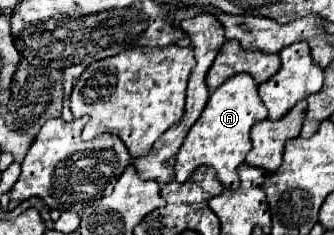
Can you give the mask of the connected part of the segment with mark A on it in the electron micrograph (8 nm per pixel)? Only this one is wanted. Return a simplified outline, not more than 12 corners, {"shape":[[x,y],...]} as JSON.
{"shape":[[227,78],[175,154],[175,180],[211,166],[237,188],[249,130],[267,118],[257,82]]}

